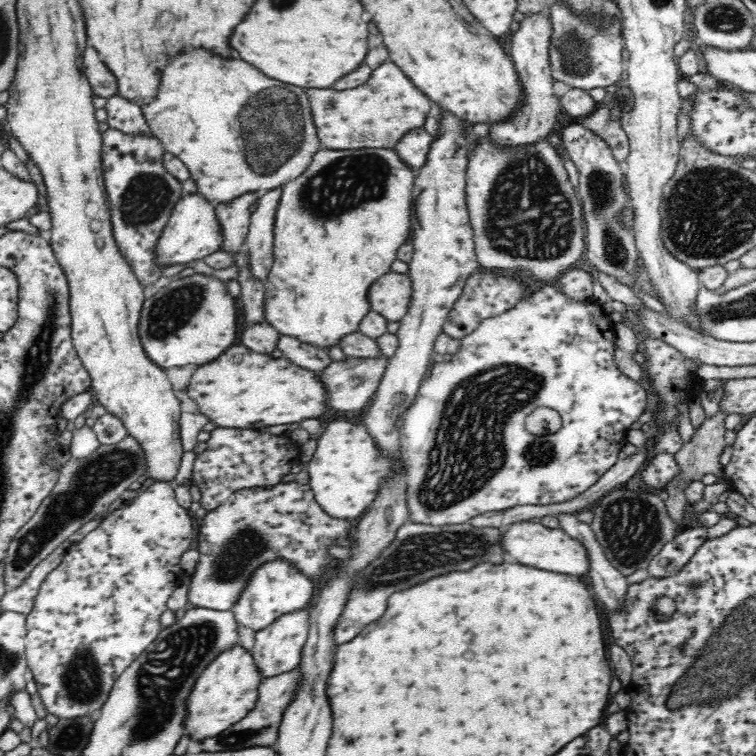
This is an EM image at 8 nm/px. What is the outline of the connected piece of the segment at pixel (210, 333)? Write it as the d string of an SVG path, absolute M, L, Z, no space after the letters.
M214 275L179 277L146 299L139 320L142 346L152 363L160 369L173 366L209 364L236 341L238 334L237 298L229 293L227 283Z

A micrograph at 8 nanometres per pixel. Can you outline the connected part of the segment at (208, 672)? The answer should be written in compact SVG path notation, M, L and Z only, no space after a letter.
M236 645L222 651L199 674L185 700L188 714L183 721L184 735L189 735L190 741L202 744L204 740L216 738L218 734L246 718L254 706L257 706L257 688L261 680L254 657L242 646Z

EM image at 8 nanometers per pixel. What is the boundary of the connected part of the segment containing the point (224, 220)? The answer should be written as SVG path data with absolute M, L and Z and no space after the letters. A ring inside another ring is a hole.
M244 192L230 202L215 205L215 211L224 231L222 250L236 255L245 246L251 220L250 206L260 198L259 192Z

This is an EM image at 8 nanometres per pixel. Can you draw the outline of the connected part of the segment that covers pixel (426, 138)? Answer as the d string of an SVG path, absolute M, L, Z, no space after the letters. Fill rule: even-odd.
M418 126L418 128L408 130L408 133L398 140L394 149L398 156L416 173L426 162L426 156L428 156L433 140L434 137L426 131L424 126Z

